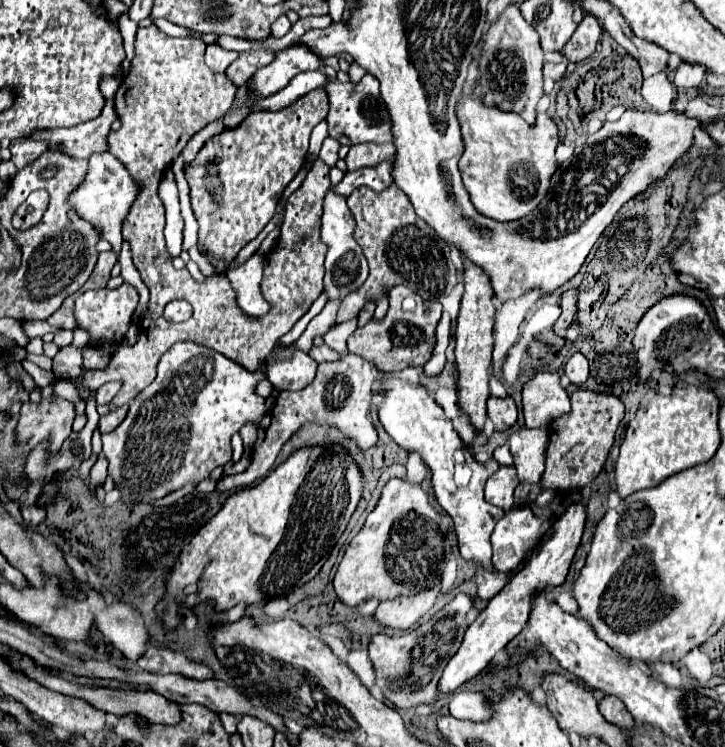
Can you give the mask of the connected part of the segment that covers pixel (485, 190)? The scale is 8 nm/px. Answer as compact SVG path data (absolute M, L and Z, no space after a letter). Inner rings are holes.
M462 92L456 104L456 116L464 140L464 154L460 158L462 182L476 210L500 222L518 220L530 214L546 196L550 176L558 168L554 156L558 130L548 112L538 112L536 122L528 126L520 114L484 106L480 96Z

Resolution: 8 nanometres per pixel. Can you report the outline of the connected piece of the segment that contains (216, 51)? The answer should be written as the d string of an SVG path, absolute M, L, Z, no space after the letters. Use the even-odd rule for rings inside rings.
M208 44L206 48L206 66L210 66L212 72L222 74L236 58L238 58L236 50L226 50L220 44Z

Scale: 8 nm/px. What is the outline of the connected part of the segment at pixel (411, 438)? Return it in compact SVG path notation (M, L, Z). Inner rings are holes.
M406 382L390 384L386 388L386 400L378 408L378 416L380 416L380 422L382 422L384 430L392 436L392 440L400 448L404 448L404 450L418 452L422 456L422 460L426 462L426 466L432 470L432 490L434 490L434 496L436 496L438 504L442 506L442 510L446 510L450 514L450 518L454 520L454 528L456 528L456 536L458 536L458 546L460 546L462 558L464 560L474 560L474 562L482 564L484 570L492 570L490 534L494 530L494 524L504 516L504 510L496 508L496 506L492 506L492 504L488 504L484 500L484 486L486 486L486 480L498 470L498 464L492 462L492 460L482 464L482 462L478 462L474 458L470 448L462 442L462 438L454 430L452 420L434 402L434 398L428 394L428 390L424 386L410 386Z

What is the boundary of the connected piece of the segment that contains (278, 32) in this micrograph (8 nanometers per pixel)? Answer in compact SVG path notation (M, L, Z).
M280 16L274 24L272 24L272 36L276 36L276 38L282 38L284 34L288 34L288 30L290 30L290 20L286 18L286 16Z

